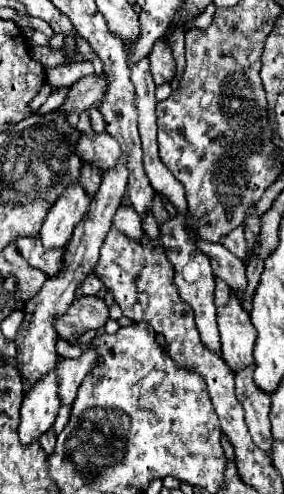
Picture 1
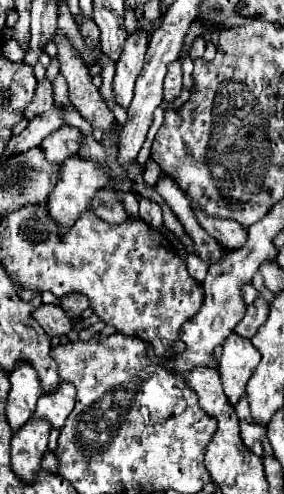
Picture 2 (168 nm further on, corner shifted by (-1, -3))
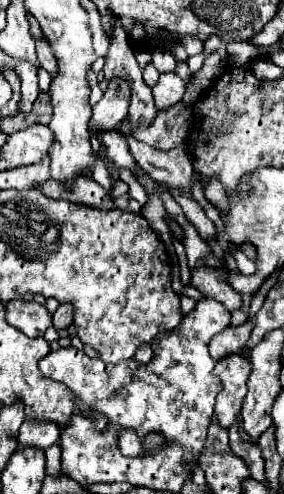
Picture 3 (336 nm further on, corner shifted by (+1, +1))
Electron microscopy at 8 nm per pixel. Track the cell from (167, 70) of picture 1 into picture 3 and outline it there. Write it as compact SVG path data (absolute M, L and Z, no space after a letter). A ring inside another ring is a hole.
M162 73L158 83L152 89L156 105L160 111L166 111L172 105L176 105L178 101L182 101L184 91L186 91L186 85L176 73Z

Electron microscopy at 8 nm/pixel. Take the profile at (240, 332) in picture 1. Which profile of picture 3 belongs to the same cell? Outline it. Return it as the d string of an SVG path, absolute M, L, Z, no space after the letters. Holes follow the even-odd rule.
M230 355L216 363L214 375L220 377L224 389L216 397L214 415L220 427L230 429L240 413L244 395L246 395L246 381L250 375L250 361L244 355Z

